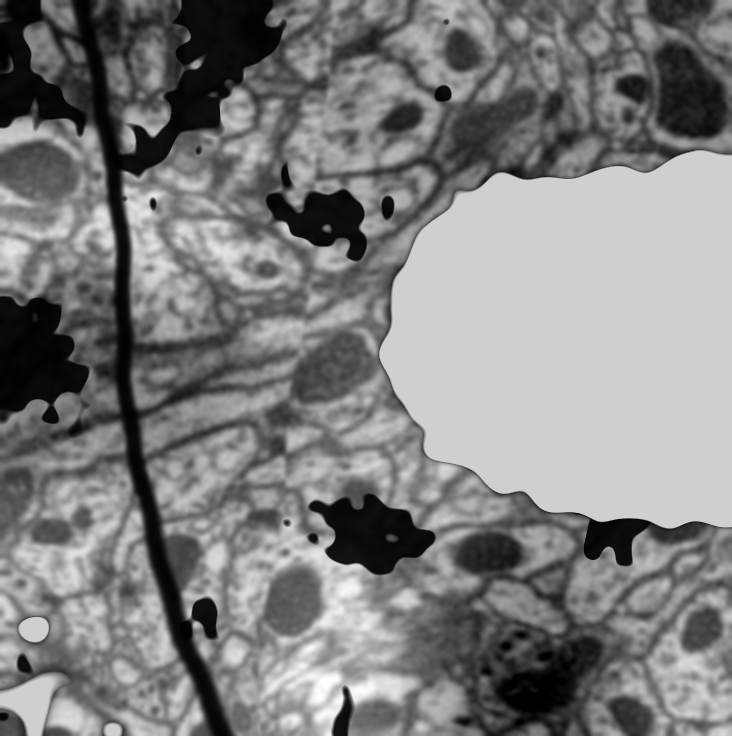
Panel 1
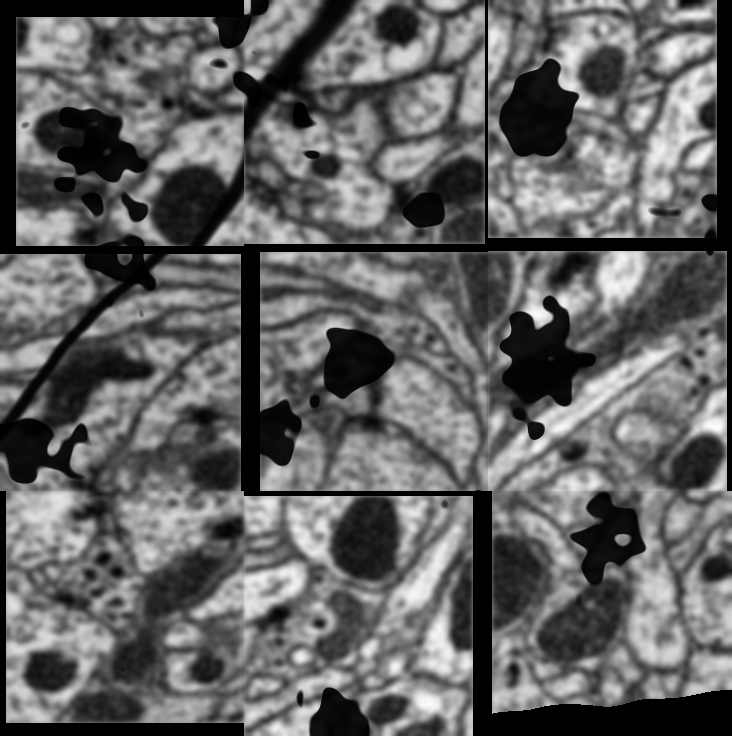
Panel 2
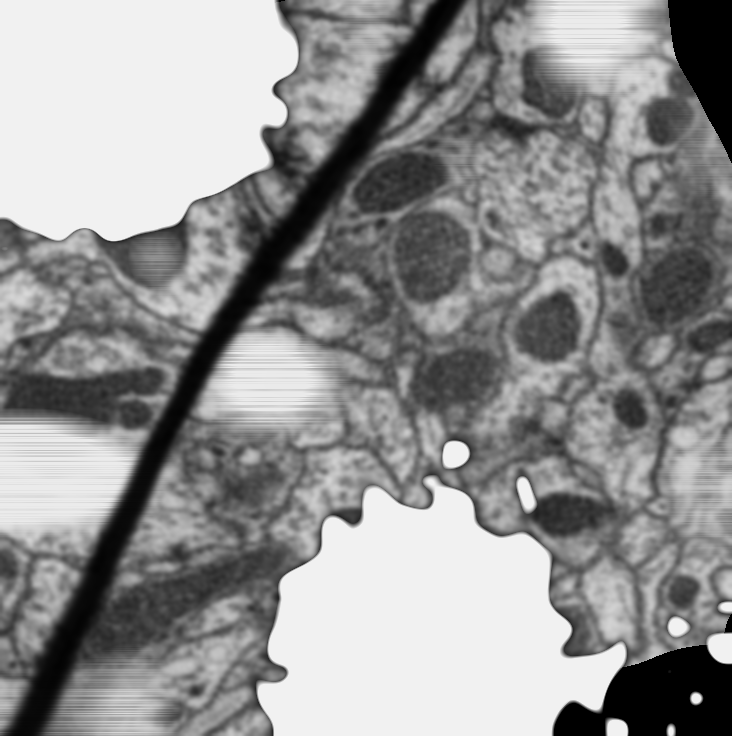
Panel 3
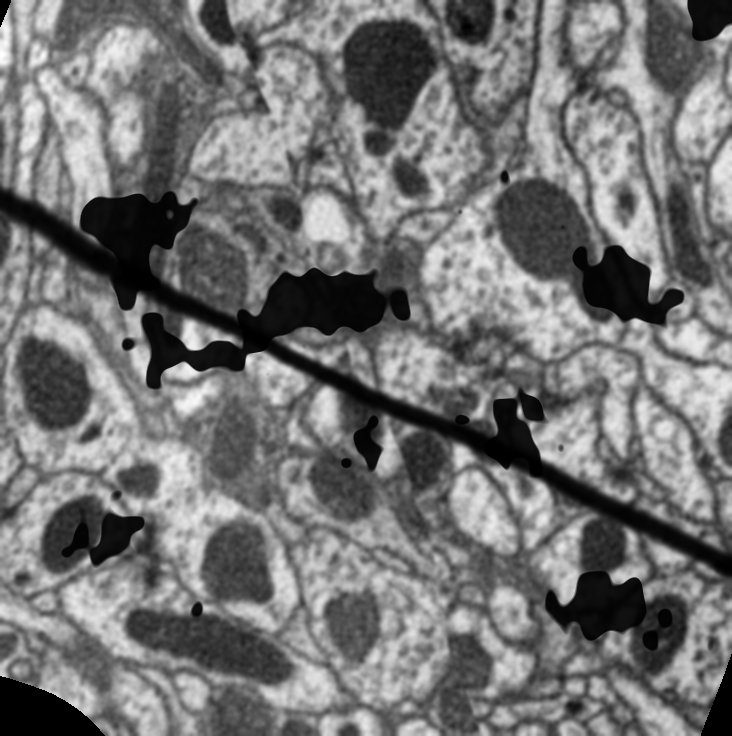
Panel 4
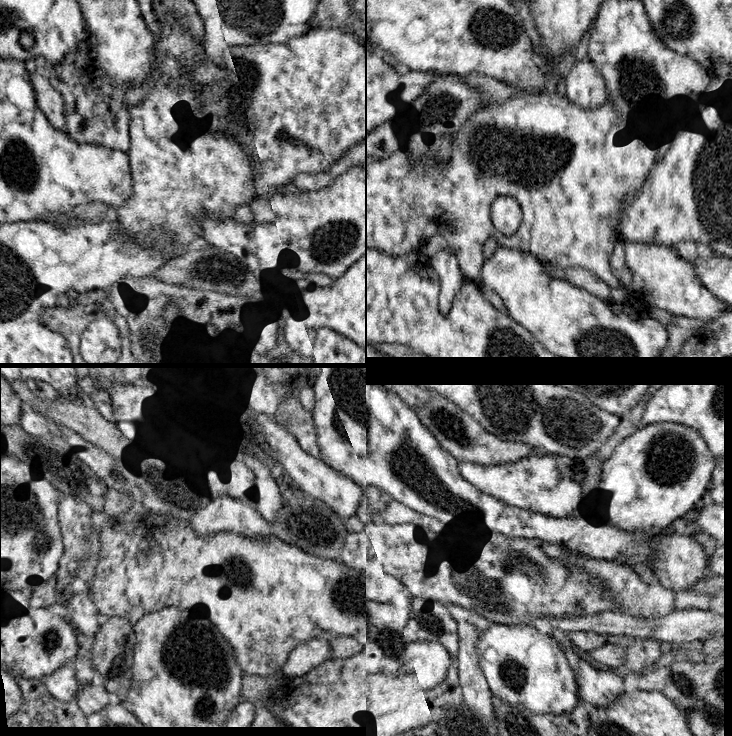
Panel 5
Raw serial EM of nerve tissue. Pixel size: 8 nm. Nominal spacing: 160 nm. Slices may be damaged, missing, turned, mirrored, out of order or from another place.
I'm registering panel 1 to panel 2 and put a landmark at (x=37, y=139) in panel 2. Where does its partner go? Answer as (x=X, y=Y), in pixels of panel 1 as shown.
(x=4, y=171)

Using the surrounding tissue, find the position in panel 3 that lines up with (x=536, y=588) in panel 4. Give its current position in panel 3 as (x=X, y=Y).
(x=460, y=31)

